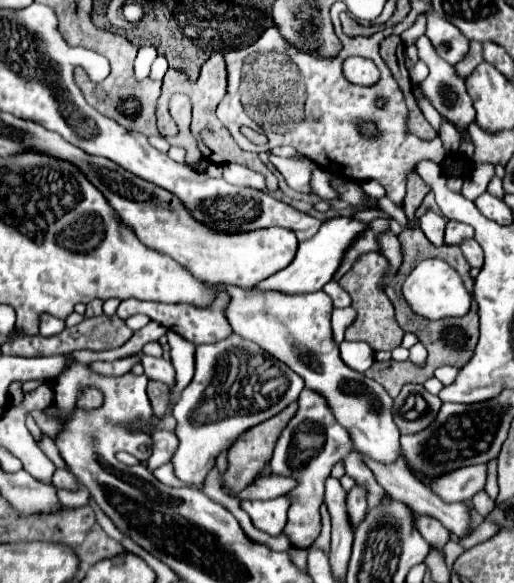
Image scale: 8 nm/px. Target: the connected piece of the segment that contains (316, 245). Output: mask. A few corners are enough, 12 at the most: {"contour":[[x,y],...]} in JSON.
{"contour":[[355,218],[325,220],[295,260],[259,290],[321,290],[345,252],[369,228]]}

